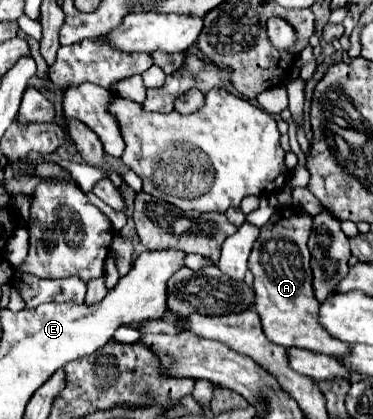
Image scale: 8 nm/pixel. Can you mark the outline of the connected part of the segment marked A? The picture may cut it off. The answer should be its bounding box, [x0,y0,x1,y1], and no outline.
[249,206,351,356]

